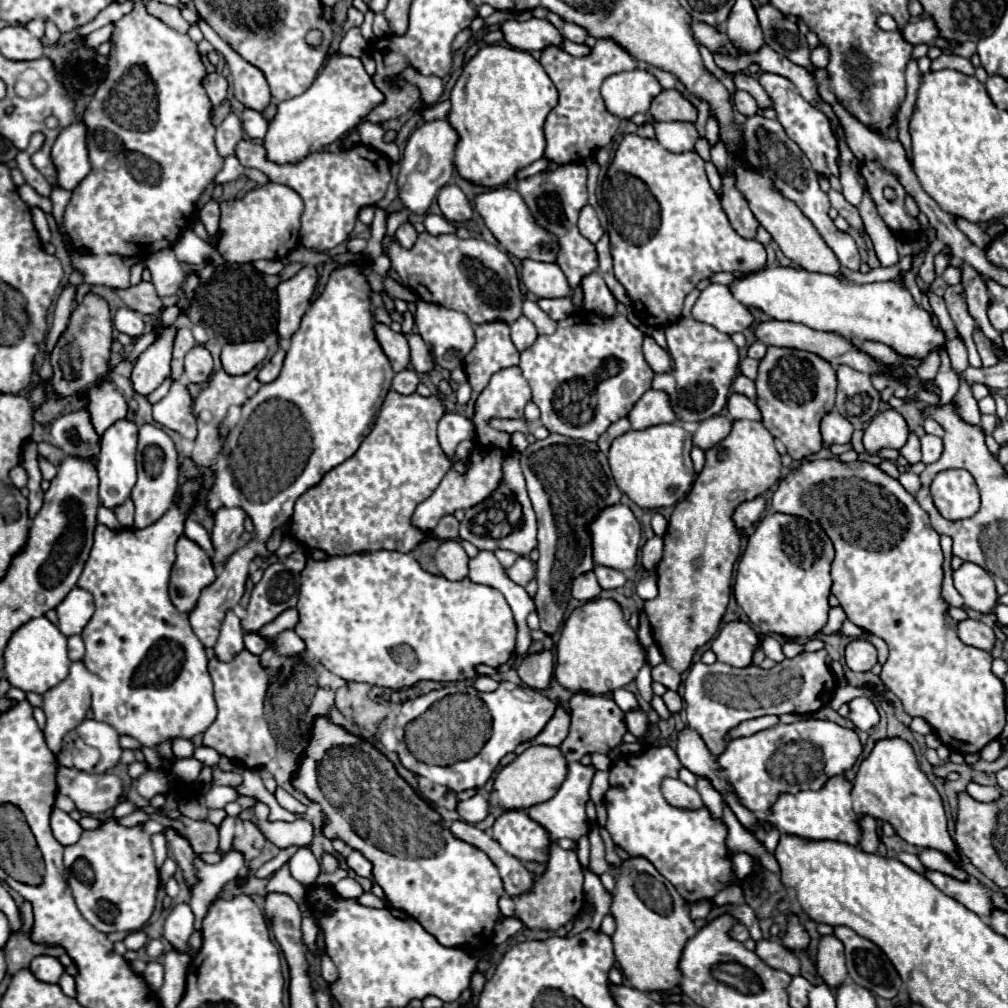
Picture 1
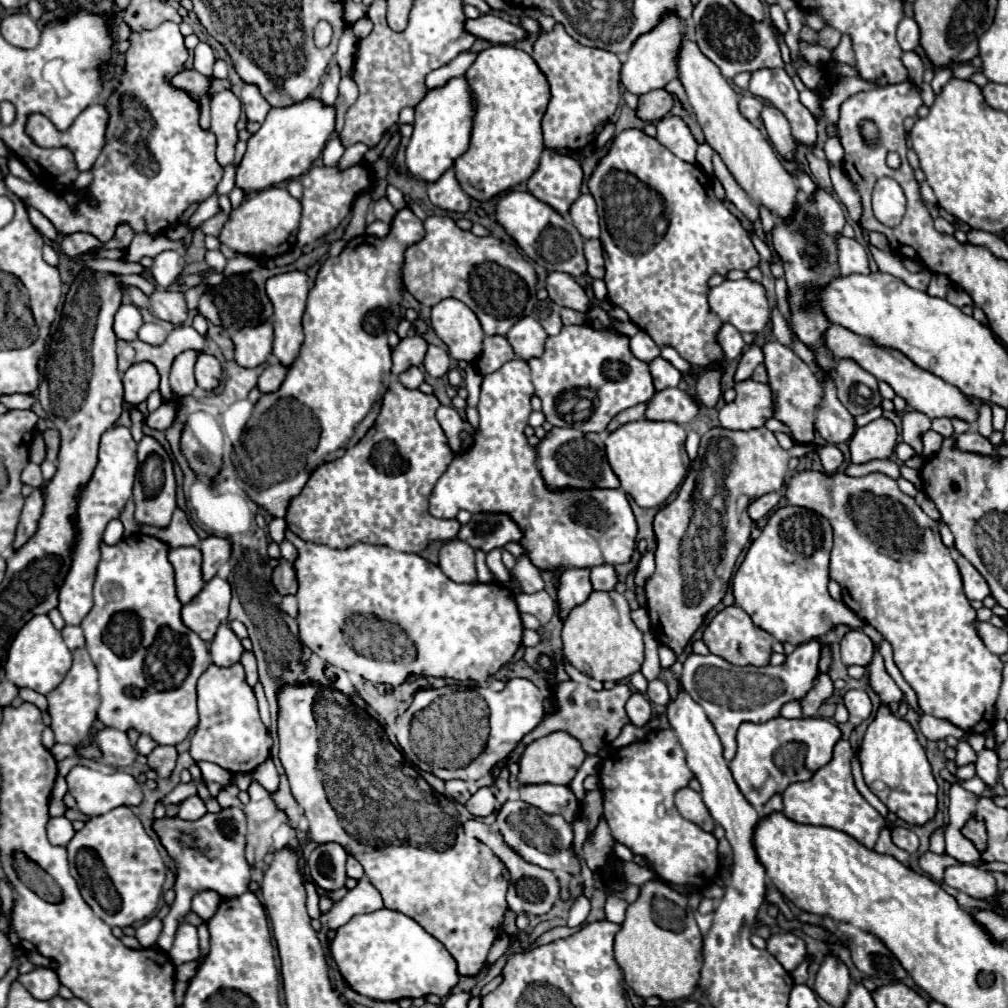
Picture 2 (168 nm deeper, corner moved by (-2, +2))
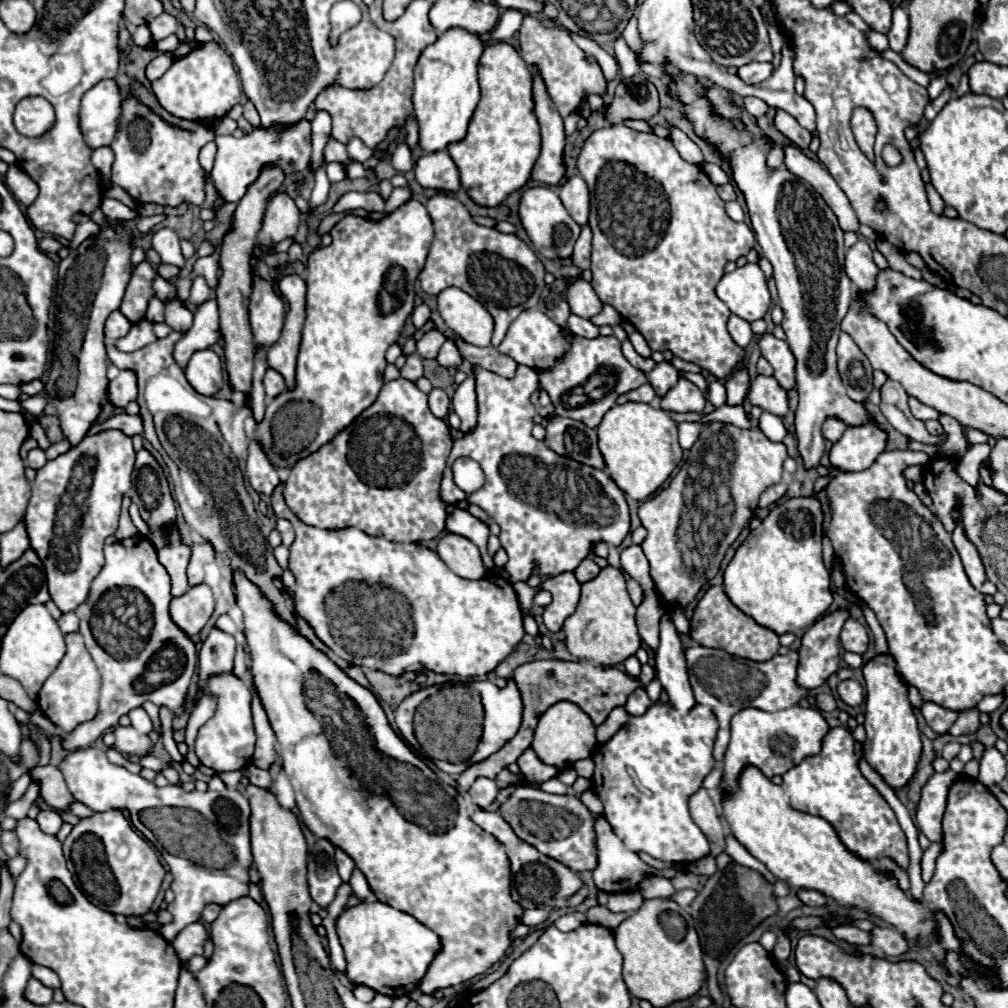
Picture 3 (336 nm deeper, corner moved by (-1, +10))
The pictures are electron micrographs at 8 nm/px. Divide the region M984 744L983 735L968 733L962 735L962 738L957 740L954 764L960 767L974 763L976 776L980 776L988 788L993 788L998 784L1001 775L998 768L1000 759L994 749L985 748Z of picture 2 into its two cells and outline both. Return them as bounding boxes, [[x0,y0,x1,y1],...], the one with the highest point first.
[[954,733,976,767],[968,734,1001,788]]

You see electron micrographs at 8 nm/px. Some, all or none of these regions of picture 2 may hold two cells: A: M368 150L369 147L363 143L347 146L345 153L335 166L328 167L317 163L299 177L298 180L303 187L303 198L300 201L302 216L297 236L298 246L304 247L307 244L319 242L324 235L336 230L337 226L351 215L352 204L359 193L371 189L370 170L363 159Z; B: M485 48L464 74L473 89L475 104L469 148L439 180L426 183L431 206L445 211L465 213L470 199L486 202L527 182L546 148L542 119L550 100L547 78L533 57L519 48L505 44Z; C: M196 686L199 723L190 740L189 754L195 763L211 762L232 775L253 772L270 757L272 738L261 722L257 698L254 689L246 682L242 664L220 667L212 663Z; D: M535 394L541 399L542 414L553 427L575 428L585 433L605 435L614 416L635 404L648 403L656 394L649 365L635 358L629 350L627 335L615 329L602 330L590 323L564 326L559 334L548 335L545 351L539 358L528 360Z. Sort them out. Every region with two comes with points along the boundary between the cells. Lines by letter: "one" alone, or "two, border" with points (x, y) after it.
A: two, border (336, 164), (341, 170), (352, 165), (364, 164)
B: two, border (452, 168), (460, 187), (470, 198)
C: one
D: one

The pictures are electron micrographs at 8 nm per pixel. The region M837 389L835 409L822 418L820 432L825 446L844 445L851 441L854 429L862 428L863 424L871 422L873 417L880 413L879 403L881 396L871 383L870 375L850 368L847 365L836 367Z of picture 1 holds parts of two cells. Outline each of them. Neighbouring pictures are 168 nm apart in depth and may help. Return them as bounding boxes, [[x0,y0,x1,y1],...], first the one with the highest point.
[[835,365,881,429],[820,410,854,446]]

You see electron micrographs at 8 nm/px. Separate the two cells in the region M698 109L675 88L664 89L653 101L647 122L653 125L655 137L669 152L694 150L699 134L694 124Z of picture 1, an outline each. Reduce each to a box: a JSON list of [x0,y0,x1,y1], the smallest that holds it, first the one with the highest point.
[[648,88,698,124],[647,114,699,153]]

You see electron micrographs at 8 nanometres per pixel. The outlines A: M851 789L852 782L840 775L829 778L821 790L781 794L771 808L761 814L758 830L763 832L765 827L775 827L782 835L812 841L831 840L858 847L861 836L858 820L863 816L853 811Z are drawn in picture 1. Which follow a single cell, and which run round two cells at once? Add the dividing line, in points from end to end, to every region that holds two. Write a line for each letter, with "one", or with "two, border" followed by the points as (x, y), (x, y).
A: one

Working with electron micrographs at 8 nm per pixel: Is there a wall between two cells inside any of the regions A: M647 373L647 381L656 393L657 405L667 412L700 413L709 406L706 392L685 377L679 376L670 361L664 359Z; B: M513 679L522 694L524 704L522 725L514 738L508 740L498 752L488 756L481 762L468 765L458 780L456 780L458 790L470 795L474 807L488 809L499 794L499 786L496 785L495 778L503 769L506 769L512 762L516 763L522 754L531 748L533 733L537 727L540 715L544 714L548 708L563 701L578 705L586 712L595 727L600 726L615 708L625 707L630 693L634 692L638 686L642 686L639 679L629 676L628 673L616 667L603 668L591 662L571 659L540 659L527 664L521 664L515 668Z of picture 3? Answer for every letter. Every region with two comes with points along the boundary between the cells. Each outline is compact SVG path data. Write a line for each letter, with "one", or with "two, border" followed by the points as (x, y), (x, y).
A: two, border (680, 376), (663, 395), (656, 398)
B: two, border (494, 779), (480, 776), (471, 784), (467, 792)

